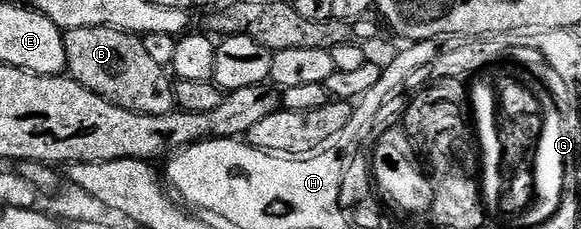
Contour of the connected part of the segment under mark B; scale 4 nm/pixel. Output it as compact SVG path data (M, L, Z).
M92 27L64 32L67 71L76 83L88 85L91 93L136 115L172 115L174 80L143 49L143 38L110 27Z

